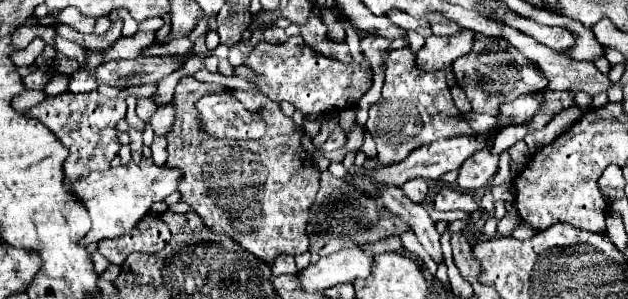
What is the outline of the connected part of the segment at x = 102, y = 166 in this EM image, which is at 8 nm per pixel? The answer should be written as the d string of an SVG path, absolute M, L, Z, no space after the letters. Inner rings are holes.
M96 90L79 94L68 91L47 97L45 101L41 101L39 105L27 111L29 117L45 123L45 127L49 127L55 133L59 143L63 143L63 147L69 149L69 157L65 159L65 167L63 167L65 183L69 185L93 171L107 171L111 167L111 161L121 149L115 125L119 119L125 117L125 113L127 113L127 103L123 97L107 99L107 97L101 97Z

